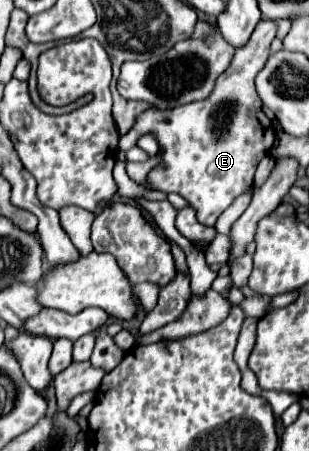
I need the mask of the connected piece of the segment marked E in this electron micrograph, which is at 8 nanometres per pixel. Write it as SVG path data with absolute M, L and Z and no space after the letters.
M262 19L256 25L250 41L236 49L230 67L220 75L208 99L166 111L148 109L136 119L132 129L120 137L119 150L130 150L144 133L156 137L162 153L160 163L148 173L148 185L162 193L182 195L196 209L198 221L208 227L216 225L220 213L228 209L240 193L252 191L254 171L274 145L276 133L270 127L270 119L260 111L262 101L254 79L270 57L270 43L276 37L276 29L276 21L272 19Z

